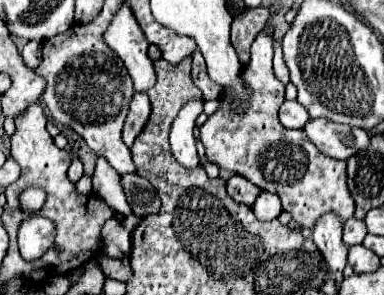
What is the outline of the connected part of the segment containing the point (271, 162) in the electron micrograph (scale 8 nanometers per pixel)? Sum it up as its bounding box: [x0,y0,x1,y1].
[199,24,355,228]

